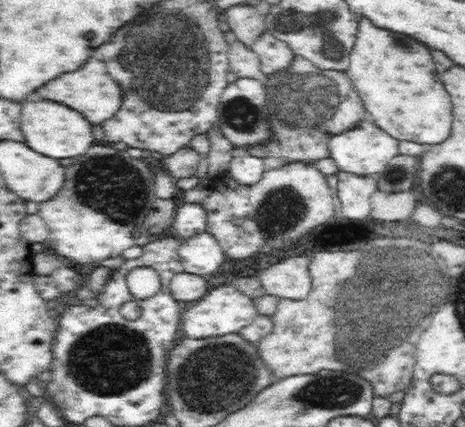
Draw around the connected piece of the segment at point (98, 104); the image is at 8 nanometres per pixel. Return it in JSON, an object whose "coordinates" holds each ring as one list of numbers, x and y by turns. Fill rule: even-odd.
{"coordinates":[[91,57,89,63,85,63,85,67,67,75,59,75,52,81,53,83,49,82,45,87,37,90,35,98,65,104,82,113,93,126,101,126,121,109,124,91,121,91,121,87,111,79,111,75,105,69,105,63,95,57]]}

